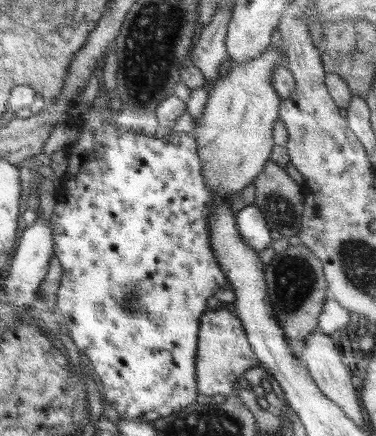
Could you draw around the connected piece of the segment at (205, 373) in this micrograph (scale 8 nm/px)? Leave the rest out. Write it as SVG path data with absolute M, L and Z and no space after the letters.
M224 305L212 310L207 309L200 318L198 333L196 353L198 392L211 397L215 394L230 395L234 390L234 382L248 369L258 366L259 362L252 351L252 345L246 339L244 325L231 307Z

